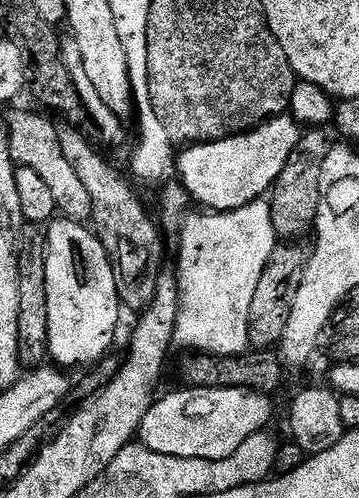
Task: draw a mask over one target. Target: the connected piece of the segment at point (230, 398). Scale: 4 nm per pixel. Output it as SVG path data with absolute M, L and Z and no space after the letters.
M181 387L165 397L160 396L142 419L137 434L140 444L158 454L174 458L225 459L233 455L250 435L266 430L273 415L272 398L268 394L243 388L193 388Z

